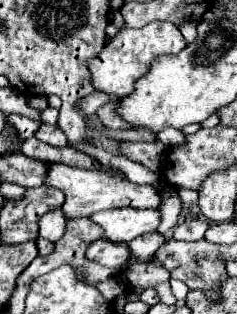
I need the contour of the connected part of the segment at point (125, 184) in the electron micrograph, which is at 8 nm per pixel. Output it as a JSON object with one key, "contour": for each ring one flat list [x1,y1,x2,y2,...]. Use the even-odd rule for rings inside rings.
{"contour":[[49,164,49,174,45,176,45,184,59,188,65,194,63,214,65,218,85,218,99,210,109,208,137,208,158,209,161,204,161,194,153,186,139,186,125,178,117,178,111,172,107,172,109,166,105,166,101,172,97,170,83,170,83,168,71,168,65,164]]}

